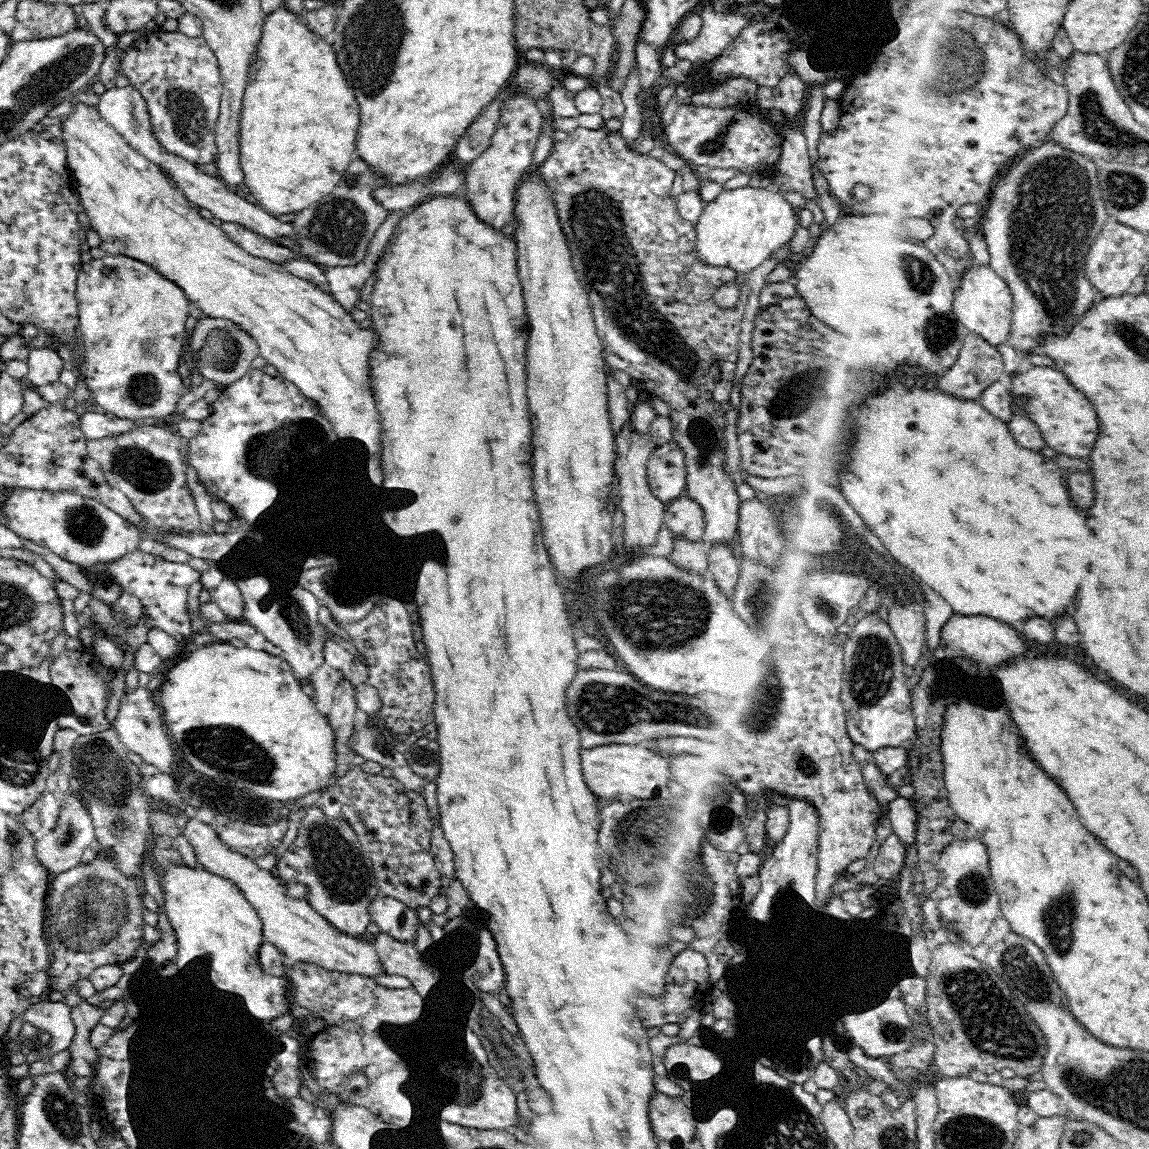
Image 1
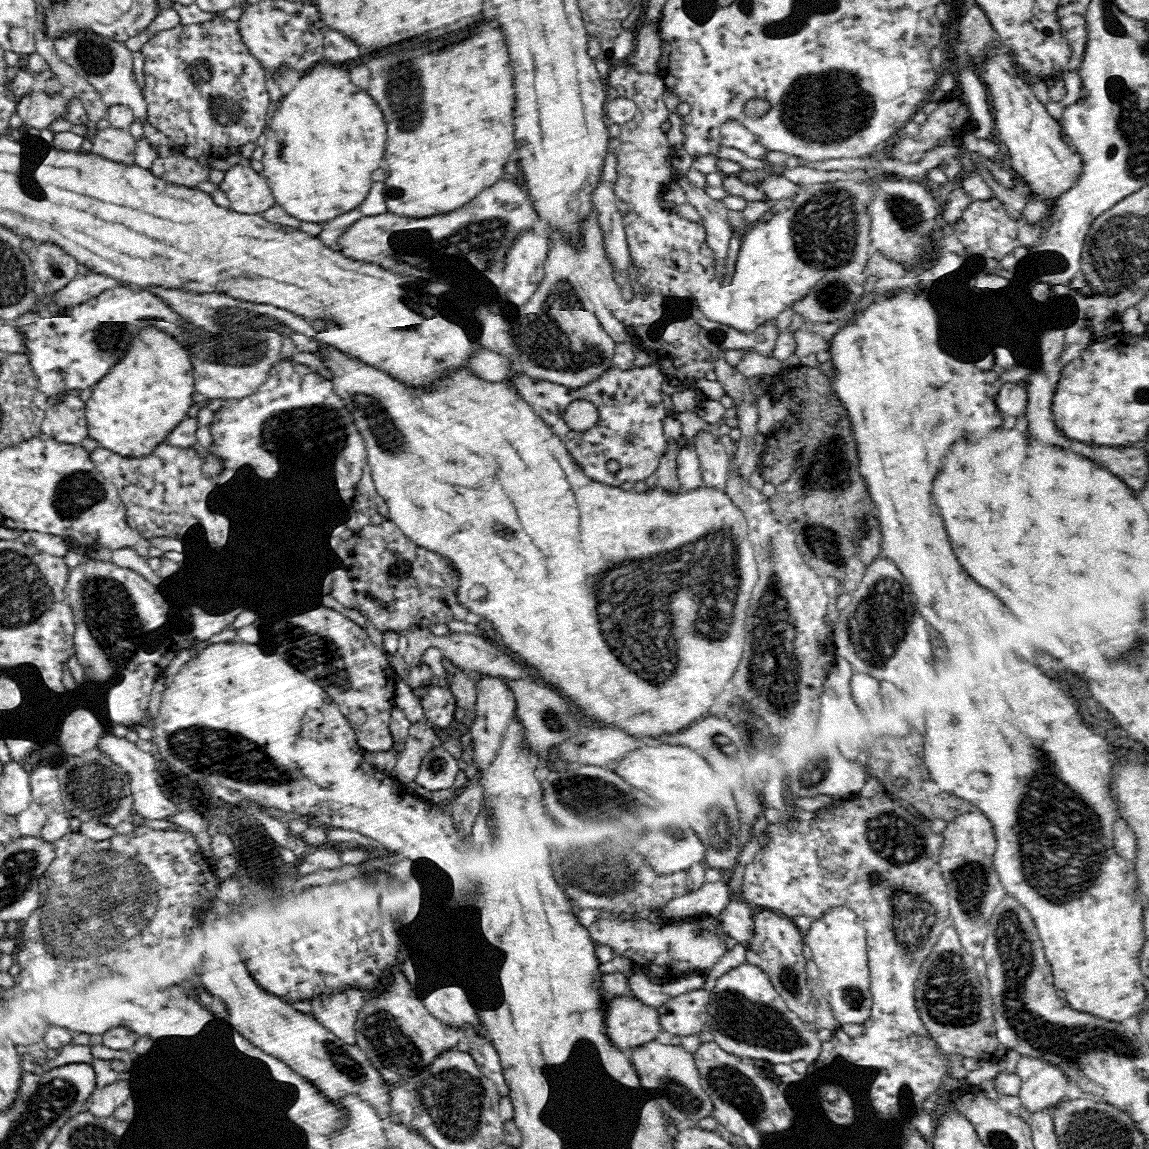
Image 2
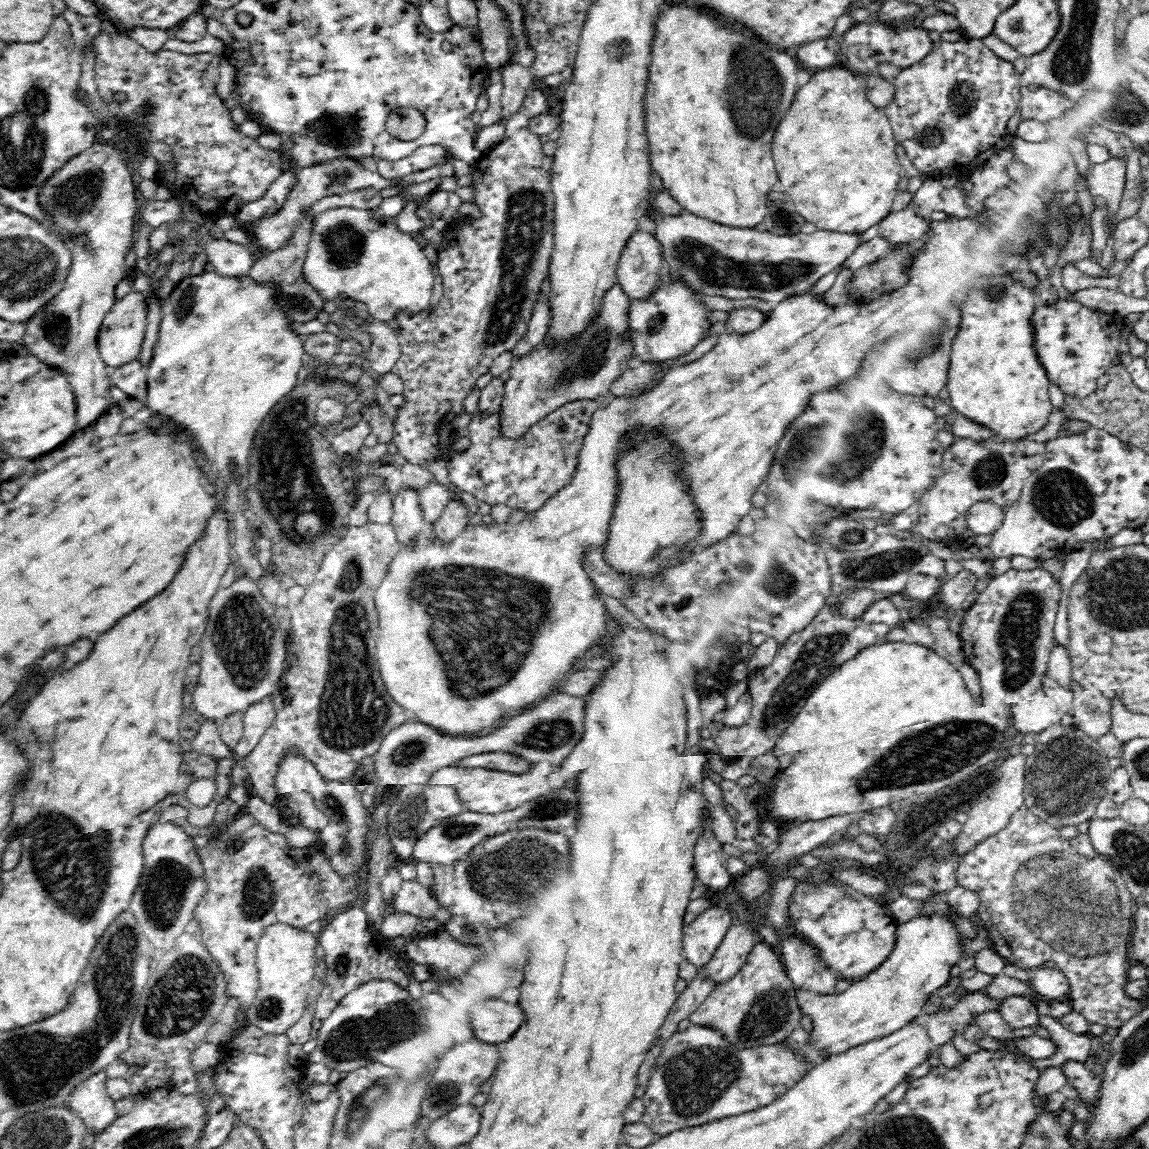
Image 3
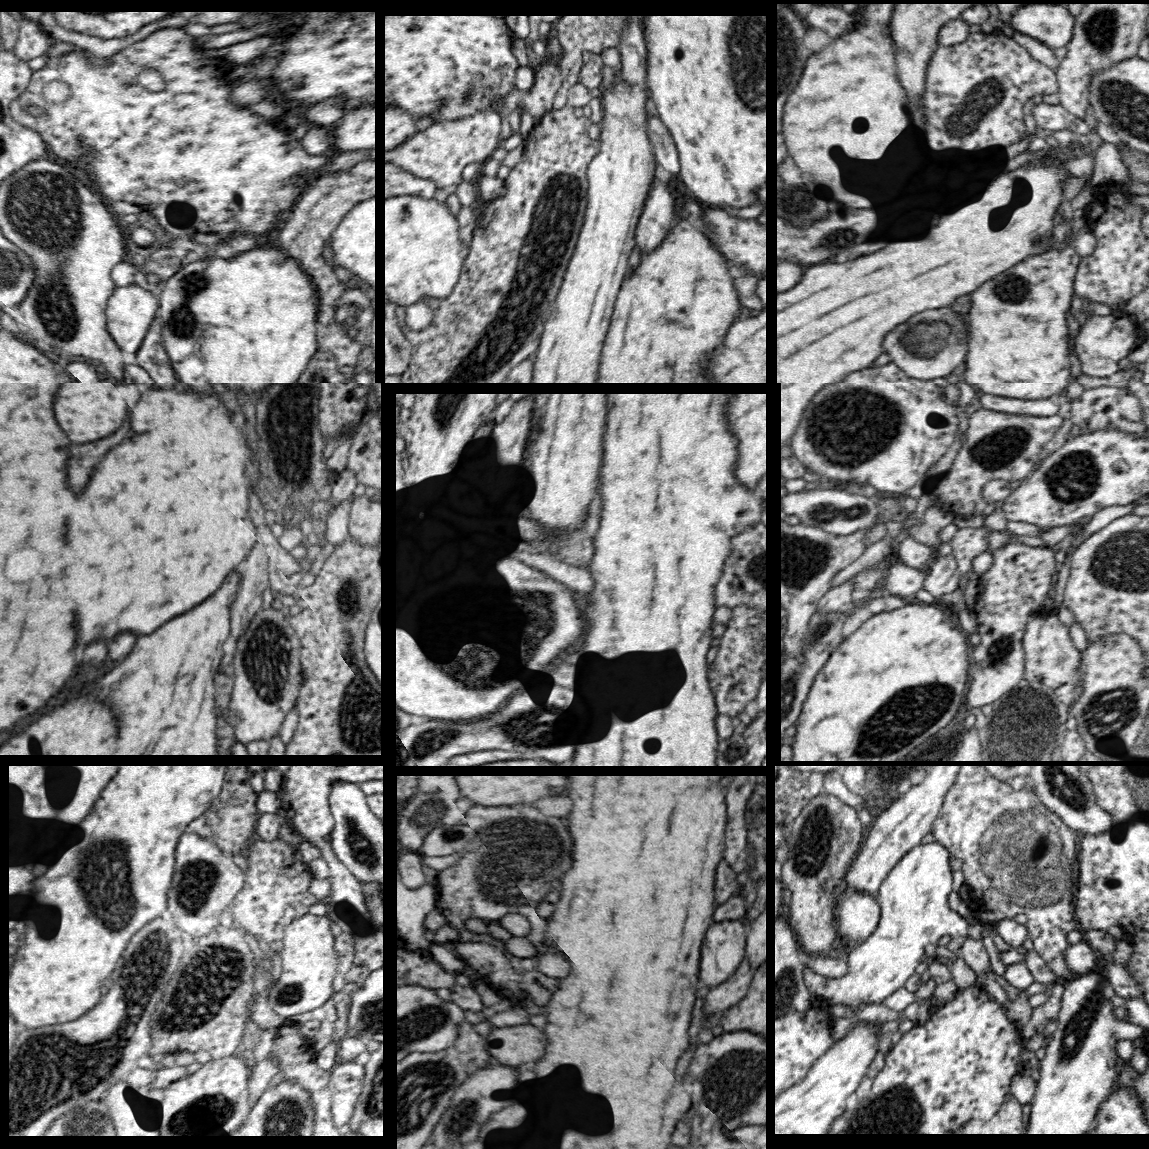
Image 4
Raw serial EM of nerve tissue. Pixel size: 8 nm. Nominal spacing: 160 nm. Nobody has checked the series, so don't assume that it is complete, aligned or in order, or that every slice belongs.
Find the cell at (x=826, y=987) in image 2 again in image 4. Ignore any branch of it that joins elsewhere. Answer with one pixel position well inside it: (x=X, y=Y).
(x=308, y=954)

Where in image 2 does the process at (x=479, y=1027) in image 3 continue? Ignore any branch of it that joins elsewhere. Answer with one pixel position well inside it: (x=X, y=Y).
(x=629, y=1023)

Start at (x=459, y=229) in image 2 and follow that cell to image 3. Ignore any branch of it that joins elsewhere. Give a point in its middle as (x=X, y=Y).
(x=721, y=261)

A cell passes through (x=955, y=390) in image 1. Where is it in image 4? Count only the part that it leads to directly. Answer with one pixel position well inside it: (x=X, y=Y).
(x=154, y=359)

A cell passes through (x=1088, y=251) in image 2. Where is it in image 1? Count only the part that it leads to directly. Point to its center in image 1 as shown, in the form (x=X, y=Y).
(x=1115, y=259)

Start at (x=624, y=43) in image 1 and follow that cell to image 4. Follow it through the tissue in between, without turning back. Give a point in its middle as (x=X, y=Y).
(x=548, y=80)

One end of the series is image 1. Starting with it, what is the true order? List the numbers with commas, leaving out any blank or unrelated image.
1, 4, 3, 2

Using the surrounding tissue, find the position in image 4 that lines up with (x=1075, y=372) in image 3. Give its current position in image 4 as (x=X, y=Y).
(x=1089, y=362)

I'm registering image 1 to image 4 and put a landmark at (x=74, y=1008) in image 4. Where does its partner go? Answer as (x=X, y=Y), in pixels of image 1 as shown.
(x=1106, y=1019)

